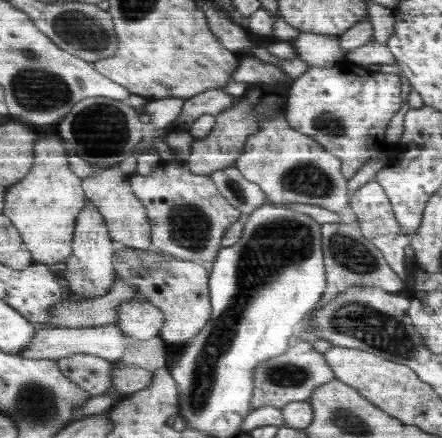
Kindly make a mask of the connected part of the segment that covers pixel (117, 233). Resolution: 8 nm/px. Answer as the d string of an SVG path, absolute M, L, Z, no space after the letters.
M120 165L111 168L101 167L99 174L83 178L83 186L87 198L95 201L101 209L101 213L105 215L109 230L111 230L113 239L117 241L118 245L135 249L149 249L152 247L150 224L146 215L146 208L131 190L129 179L133 176L133 173L121 172Z

